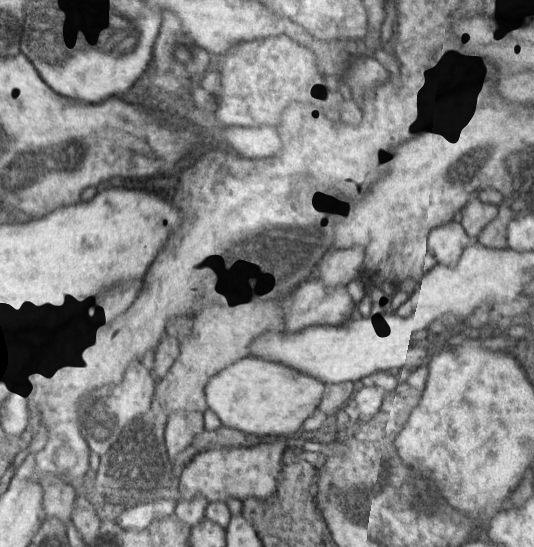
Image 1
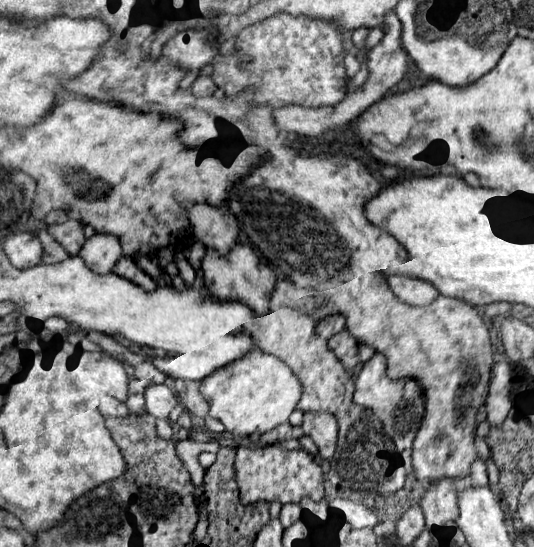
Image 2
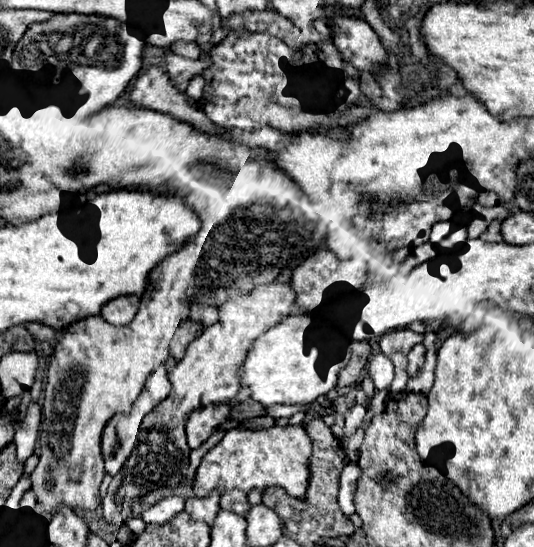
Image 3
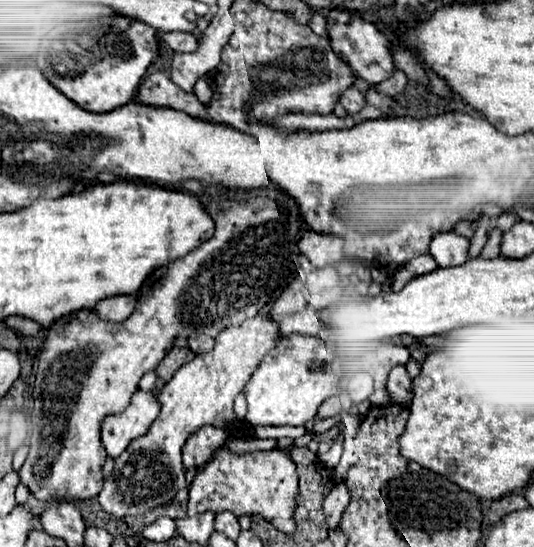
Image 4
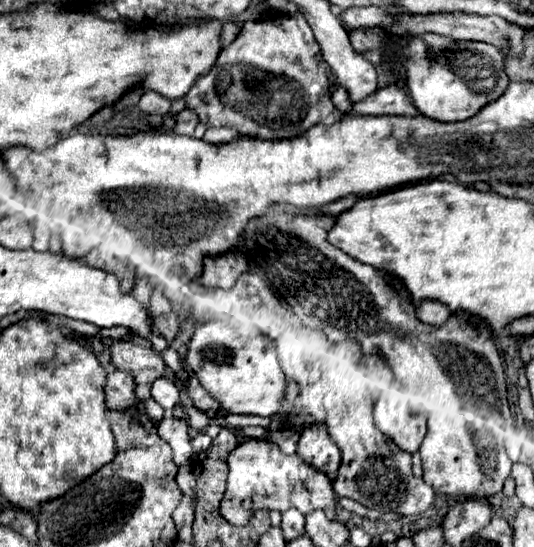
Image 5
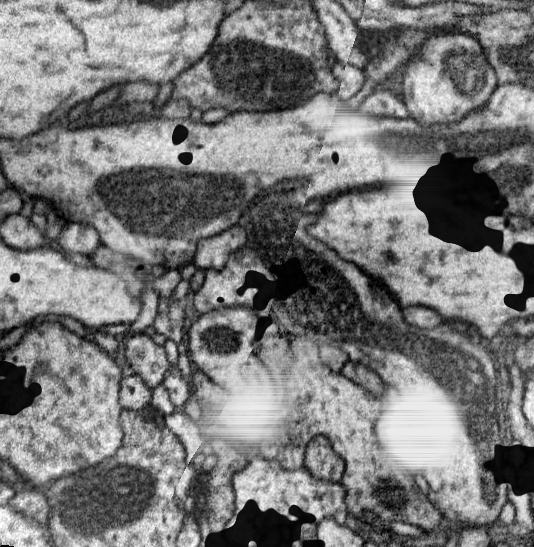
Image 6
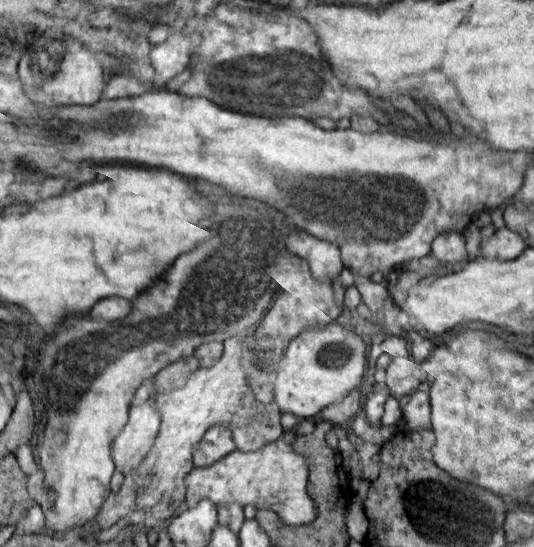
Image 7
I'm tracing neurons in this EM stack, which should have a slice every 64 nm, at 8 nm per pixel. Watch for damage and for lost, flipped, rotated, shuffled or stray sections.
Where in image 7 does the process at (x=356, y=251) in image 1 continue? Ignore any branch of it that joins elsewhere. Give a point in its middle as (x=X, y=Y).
(x=324, y=261)

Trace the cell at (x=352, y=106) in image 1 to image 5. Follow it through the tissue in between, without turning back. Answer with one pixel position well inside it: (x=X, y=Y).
(x=186, y=121)

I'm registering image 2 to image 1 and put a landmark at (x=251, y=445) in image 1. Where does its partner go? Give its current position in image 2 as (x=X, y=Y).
(x=262, y=446)

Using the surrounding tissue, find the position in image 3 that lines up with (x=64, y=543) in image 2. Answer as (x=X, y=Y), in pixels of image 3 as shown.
(x=464, y=539)

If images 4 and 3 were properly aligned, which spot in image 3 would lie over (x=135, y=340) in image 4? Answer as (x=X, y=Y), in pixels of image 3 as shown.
(x=136, y=347)

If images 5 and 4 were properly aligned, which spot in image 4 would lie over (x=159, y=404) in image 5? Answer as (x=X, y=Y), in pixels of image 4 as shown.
(x=364, y=402)

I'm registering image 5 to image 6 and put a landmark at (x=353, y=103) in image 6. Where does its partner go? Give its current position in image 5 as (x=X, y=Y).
(x=365, y=104)

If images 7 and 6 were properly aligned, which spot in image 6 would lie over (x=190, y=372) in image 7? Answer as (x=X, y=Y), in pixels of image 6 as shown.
(x=350, y=380)

